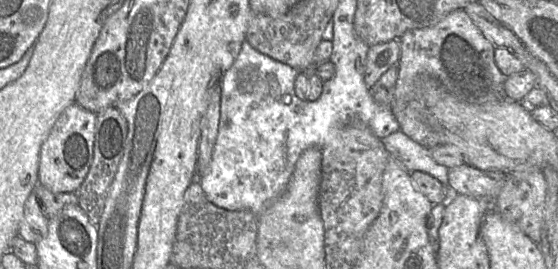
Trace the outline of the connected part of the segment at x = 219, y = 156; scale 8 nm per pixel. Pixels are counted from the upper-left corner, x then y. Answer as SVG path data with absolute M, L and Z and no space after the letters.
M332 16L333 51L330 61L335 66L335 75L323 82L320 97L314 101L300 99L294 90L299 70L259 52L248 41L244 41L231 67L221 79L220 120L218 132L207 173L199 179L206 198L215 206L235 211L246 209L259 215L265 207L285 191L301 153L309 147L322 148L335 127L351 122L366 125L378 138L391 156L411 172L422 171L448 185L449 168L437 163L429 149L407 136L399 126L391 108L374 101L370 89L364 82L364 70L369 45L355 32L352 20Z

